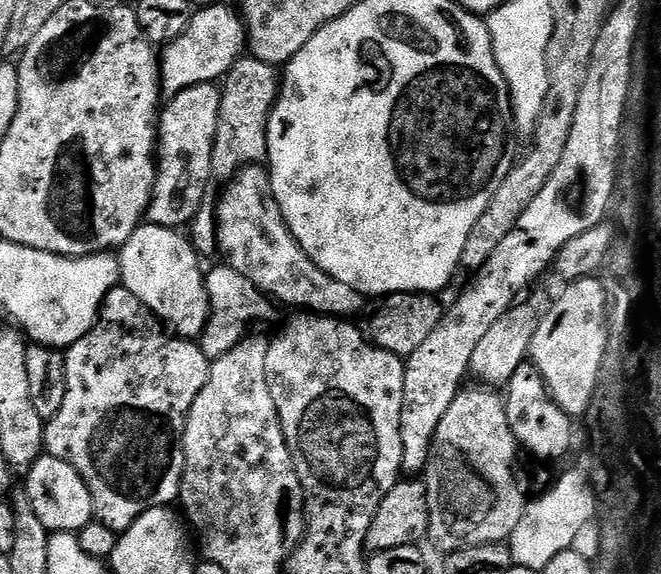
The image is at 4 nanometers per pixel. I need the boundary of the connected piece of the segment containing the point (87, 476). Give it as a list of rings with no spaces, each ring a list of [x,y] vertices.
[[[123,286],[110,290],[110,294],[104,299],[103,306],[100,307],[100,314],[96,317],[95,324],[85,336],[79,336],[66,349],[63,358],[66,366],[66,398],[58,410],[58,414],[54,414],[52,419],[44,425],[44,447],[47,455],[62,458],[62,462],[70,462],[74,466],[74,470],[78,470],[80,477],[87,482],[96,507],[95,519],[110,526],[110,530],[114,530],[117,534],[122,534],[138,517],[146,514],[146,510],[167,508],[179,501],[180,483],[184,477],[184,427],[188,421],[190,406],[194,406],[194,398],[198,398],[198,394],[202,394],[202,386],[206,386],[208,381],[210,358],[199,343],[179,339],[175,335],[161,330],[157,321],[140,303],[137,296],[130,294],[130,290],[126,290]]]

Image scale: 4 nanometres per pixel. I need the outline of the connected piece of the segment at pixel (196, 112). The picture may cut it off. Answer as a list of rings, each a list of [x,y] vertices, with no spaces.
[[[215,83],[199,84],[182,90],[163,105],[158,121],[156,185],[152,191],[152,201],[148,204],[147,223],[161,224],[163,228],[180,230],[191,225],[193,218],[200,213],[201,208],[205,207],[207,200],[204,199],[208,196],[208,183],[213,183],[214,180],[212,151],[220,121],[220,93],[221,89]]]

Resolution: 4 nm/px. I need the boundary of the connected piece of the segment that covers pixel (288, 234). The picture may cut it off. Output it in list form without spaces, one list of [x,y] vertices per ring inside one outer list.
[[[250,164],[247,168],[241,168],[231,180],[227,181],[224,197],[220,205],[215,205],[216,214],[216,243],[219,255],[225,256],[227,267],[233,272],[242,274],[254,286],[259,288],[265,297],[273,296],[284,304],[289,304],[292,310],[307,310],[309,313],[319,313],[322,316],[341,318],[355,317],[355,312],[360,312],[366,303],[363,292],[350,286],[347,279],[337,277],[333,273],[322,270],[319,263],[309,256],[294,238],[278,202],[272,198],[272,177],[267,167],[260,164]]]

